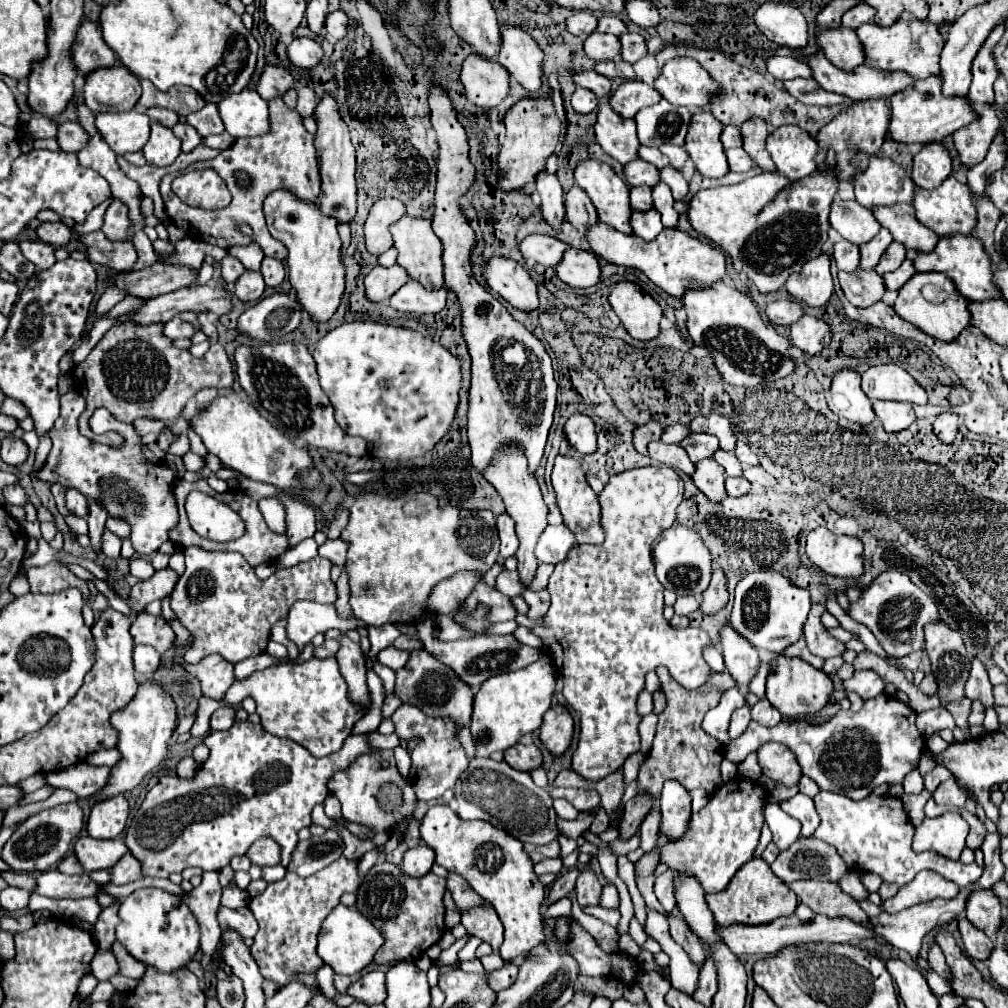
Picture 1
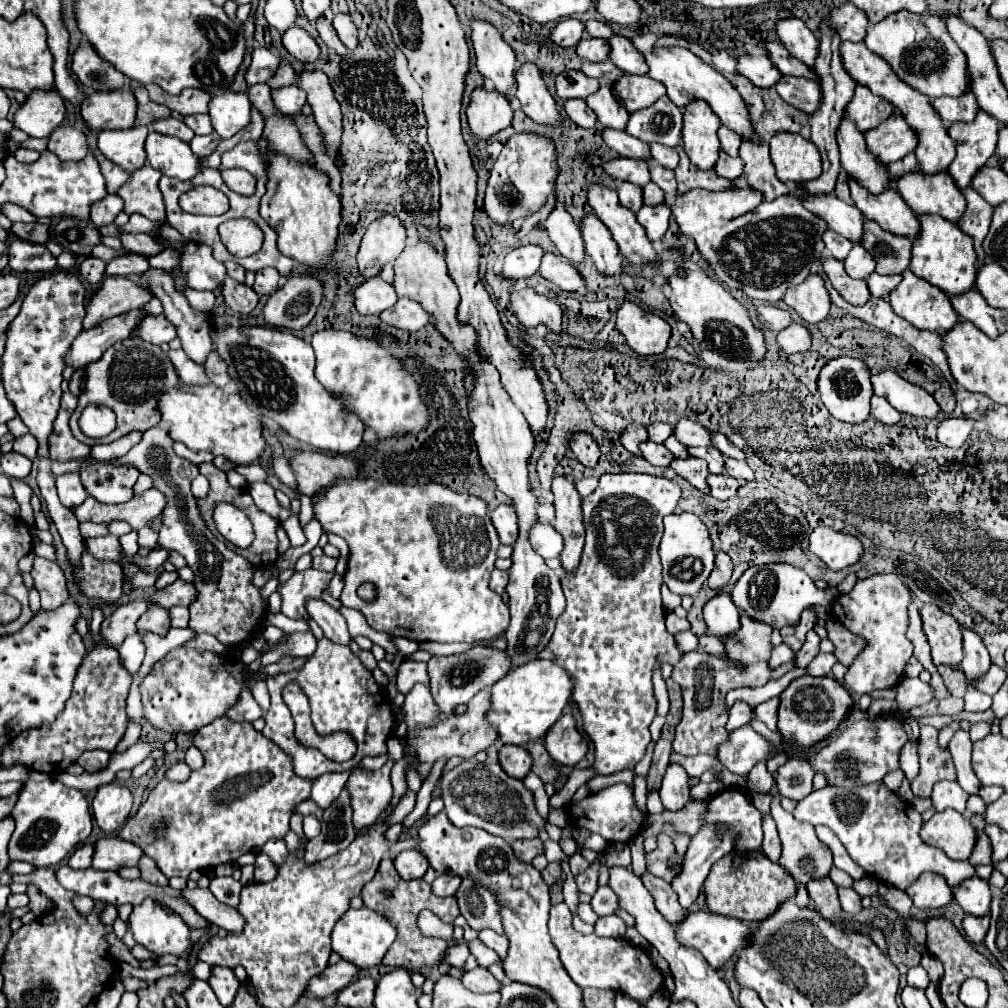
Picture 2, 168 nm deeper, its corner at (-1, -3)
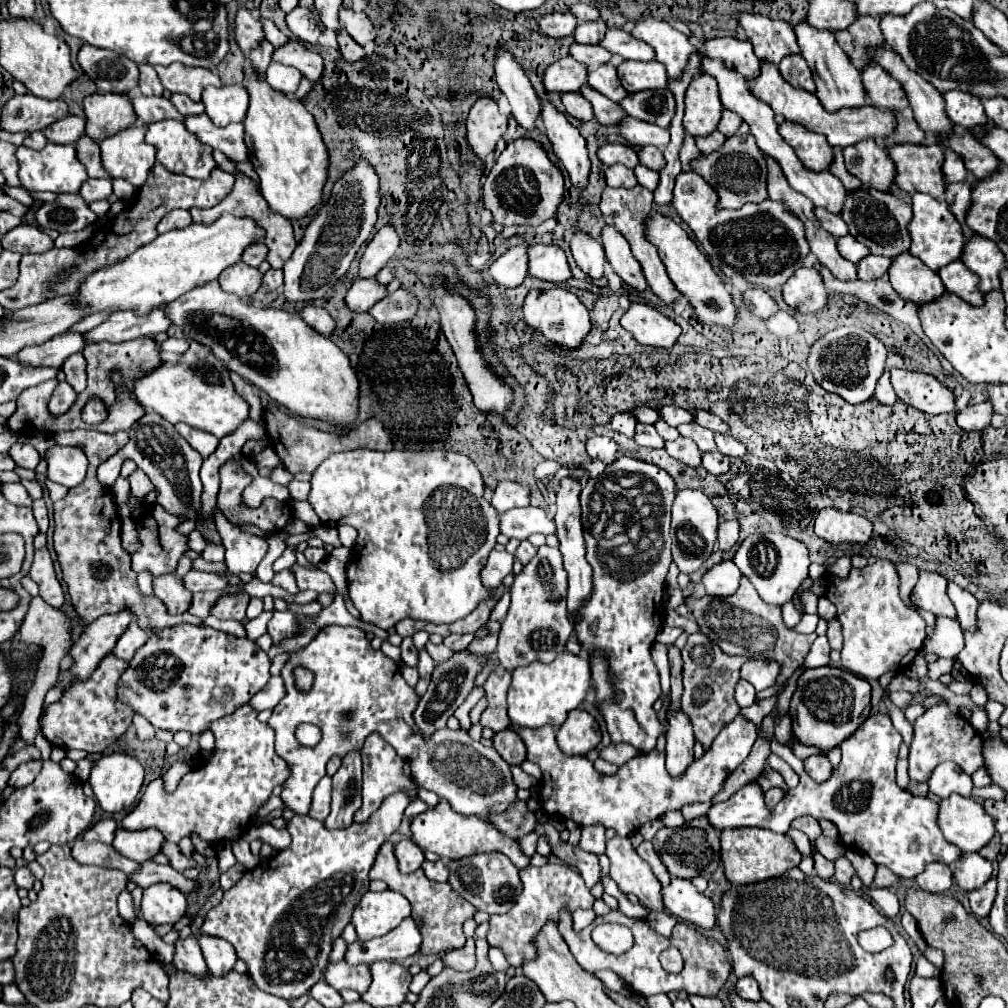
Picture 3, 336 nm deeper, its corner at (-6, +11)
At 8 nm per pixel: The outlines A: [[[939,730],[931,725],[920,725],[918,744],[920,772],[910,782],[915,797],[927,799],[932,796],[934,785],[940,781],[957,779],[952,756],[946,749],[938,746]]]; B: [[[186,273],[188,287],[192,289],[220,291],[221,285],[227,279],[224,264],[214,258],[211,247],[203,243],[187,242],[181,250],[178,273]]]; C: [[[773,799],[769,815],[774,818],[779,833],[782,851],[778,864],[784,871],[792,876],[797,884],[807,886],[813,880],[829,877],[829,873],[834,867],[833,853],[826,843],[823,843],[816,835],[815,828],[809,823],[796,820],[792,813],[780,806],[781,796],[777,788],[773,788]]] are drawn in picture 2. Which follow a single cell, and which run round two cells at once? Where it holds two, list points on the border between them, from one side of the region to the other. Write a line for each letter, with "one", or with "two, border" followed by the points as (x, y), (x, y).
A: one
B: one
C: one

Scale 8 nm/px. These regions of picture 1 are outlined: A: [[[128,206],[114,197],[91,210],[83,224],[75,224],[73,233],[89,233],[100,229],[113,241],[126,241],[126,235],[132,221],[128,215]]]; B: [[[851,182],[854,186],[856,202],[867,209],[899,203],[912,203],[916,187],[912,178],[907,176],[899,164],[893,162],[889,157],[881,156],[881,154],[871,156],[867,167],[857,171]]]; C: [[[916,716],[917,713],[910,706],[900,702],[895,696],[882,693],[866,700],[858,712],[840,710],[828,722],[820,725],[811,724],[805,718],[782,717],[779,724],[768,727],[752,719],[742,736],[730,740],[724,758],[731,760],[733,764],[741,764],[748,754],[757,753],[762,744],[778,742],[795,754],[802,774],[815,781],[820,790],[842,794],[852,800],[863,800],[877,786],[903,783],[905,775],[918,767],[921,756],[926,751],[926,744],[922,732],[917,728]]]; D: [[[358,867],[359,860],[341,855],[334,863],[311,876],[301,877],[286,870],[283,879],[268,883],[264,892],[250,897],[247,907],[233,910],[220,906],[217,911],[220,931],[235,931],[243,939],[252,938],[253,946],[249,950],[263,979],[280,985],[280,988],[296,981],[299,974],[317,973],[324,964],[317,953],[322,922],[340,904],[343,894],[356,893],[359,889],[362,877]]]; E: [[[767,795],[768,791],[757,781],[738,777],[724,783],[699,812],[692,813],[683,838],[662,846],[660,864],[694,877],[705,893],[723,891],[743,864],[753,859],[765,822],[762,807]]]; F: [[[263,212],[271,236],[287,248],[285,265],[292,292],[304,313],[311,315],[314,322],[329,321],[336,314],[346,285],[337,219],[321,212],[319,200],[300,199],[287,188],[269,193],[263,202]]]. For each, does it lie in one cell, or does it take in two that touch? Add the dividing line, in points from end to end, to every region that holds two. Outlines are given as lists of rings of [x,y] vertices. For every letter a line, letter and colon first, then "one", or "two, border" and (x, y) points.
A: two, border (113, 197), (102, 216), (100, 229)
B: one
C: one
D: two, border (248, 906), (257, 923), (257, 929), (253, 938)
E: one
F: one

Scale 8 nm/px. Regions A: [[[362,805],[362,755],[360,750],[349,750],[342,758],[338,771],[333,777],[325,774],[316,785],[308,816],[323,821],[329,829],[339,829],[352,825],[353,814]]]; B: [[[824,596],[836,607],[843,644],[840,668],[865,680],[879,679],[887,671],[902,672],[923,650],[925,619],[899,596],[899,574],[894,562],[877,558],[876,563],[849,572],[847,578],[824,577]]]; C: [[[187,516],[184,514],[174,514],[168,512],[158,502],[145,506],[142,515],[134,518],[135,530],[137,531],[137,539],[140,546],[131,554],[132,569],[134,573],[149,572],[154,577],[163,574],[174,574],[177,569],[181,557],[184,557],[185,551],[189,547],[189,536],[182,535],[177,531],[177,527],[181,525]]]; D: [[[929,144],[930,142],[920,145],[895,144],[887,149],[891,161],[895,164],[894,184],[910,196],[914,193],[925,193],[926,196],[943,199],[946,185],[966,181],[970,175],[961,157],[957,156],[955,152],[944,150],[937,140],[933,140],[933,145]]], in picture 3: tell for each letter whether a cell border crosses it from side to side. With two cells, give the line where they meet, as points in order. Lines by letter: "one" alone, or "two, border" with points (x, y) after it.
A: two, border (332, 778), (330, 810), (324, 821)
B: one
C: one
D: two, border (944, 150), (940, 171), (946, 184)

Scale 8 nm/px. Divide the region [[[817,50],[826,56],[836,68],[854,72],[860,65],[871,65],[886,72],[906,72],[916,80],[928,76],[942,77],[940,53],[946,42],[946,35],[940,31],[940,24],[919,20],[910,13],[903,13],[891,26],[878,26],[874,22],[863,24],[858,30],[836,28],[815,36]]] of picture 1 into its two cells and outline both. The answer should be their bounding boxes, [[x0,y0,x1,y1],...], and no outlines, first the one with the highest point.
[[856,13,946,80],[815,28,866,72]]

